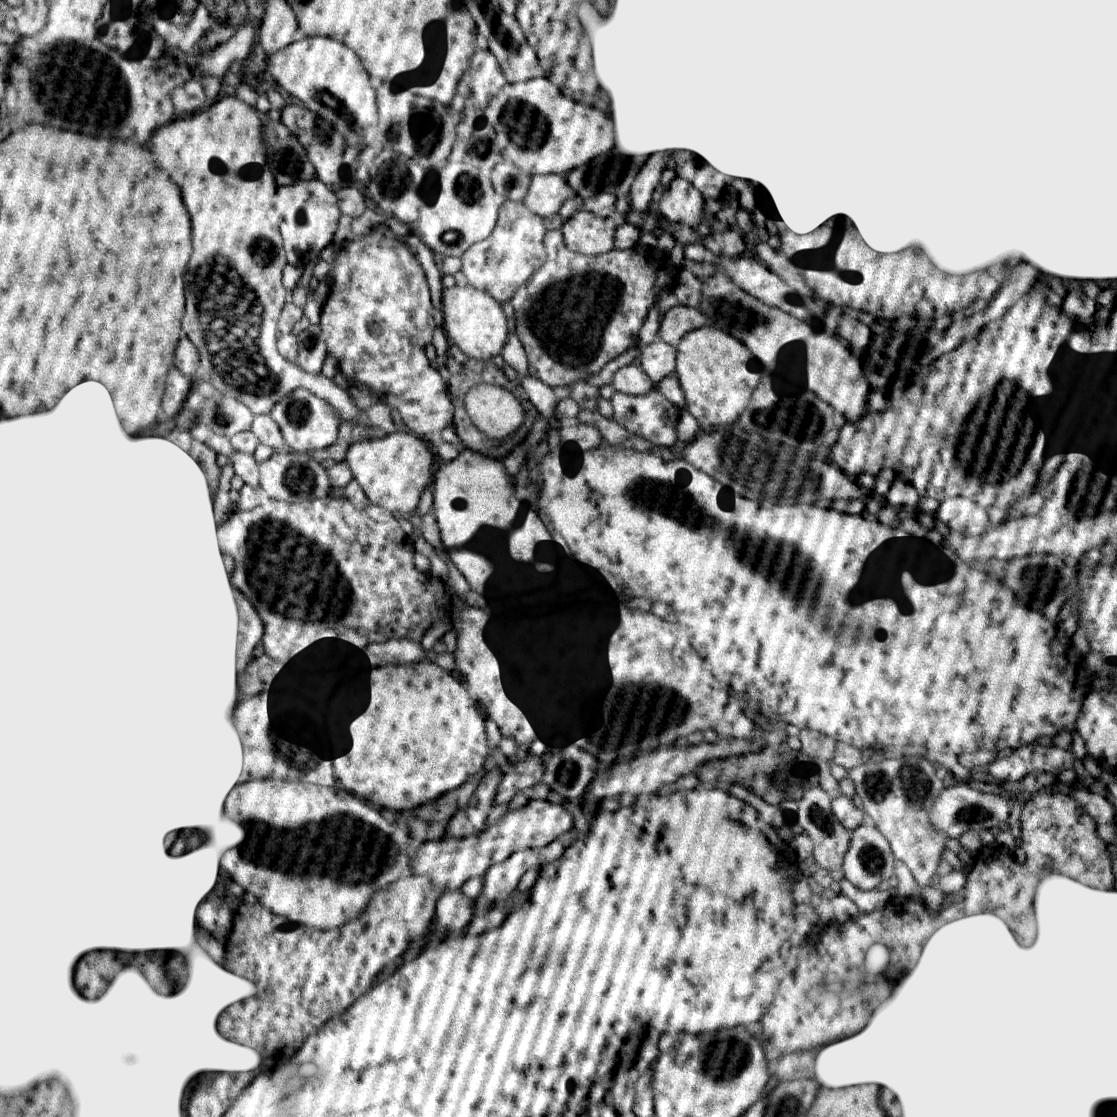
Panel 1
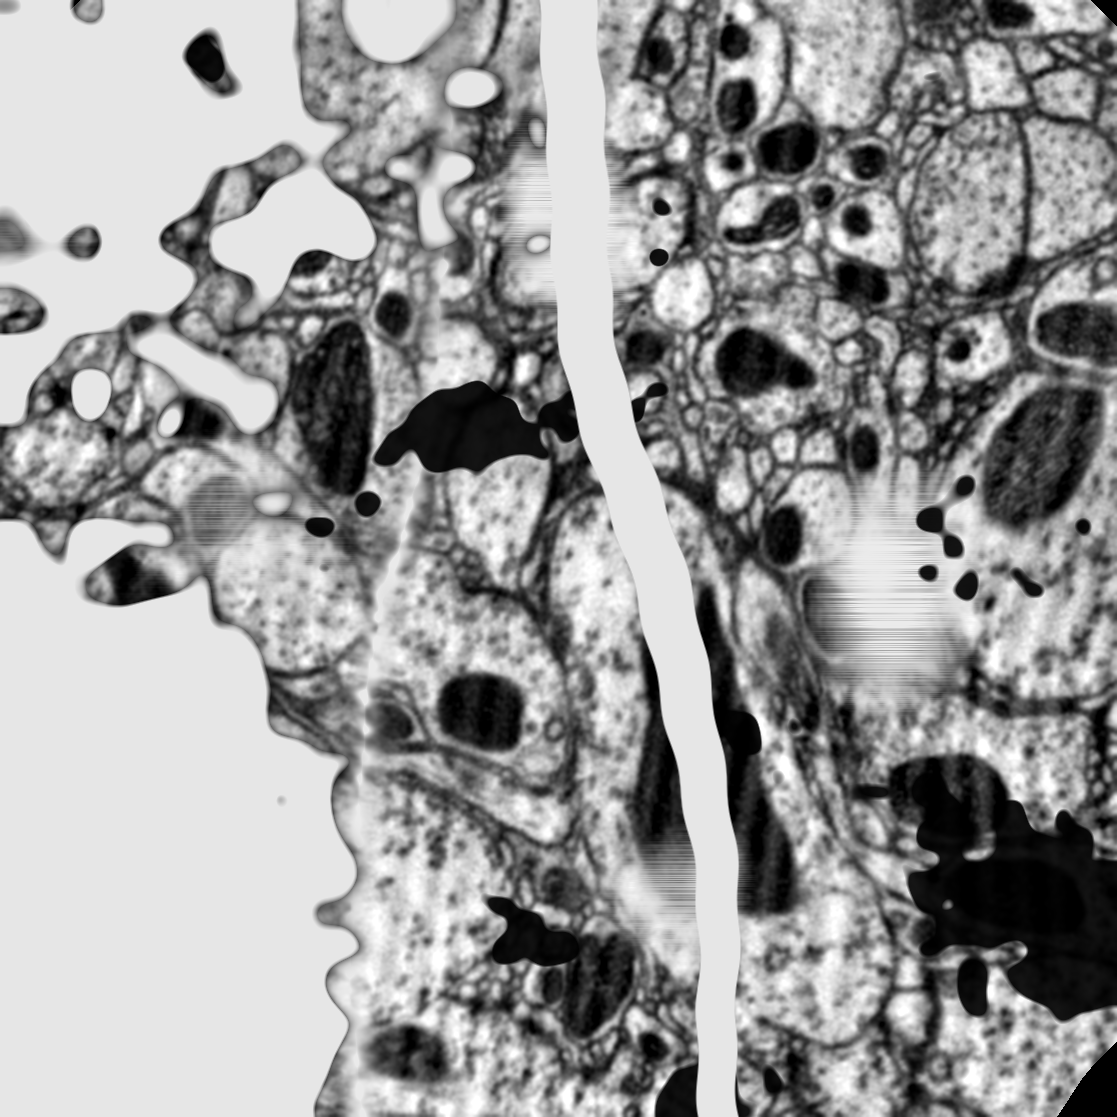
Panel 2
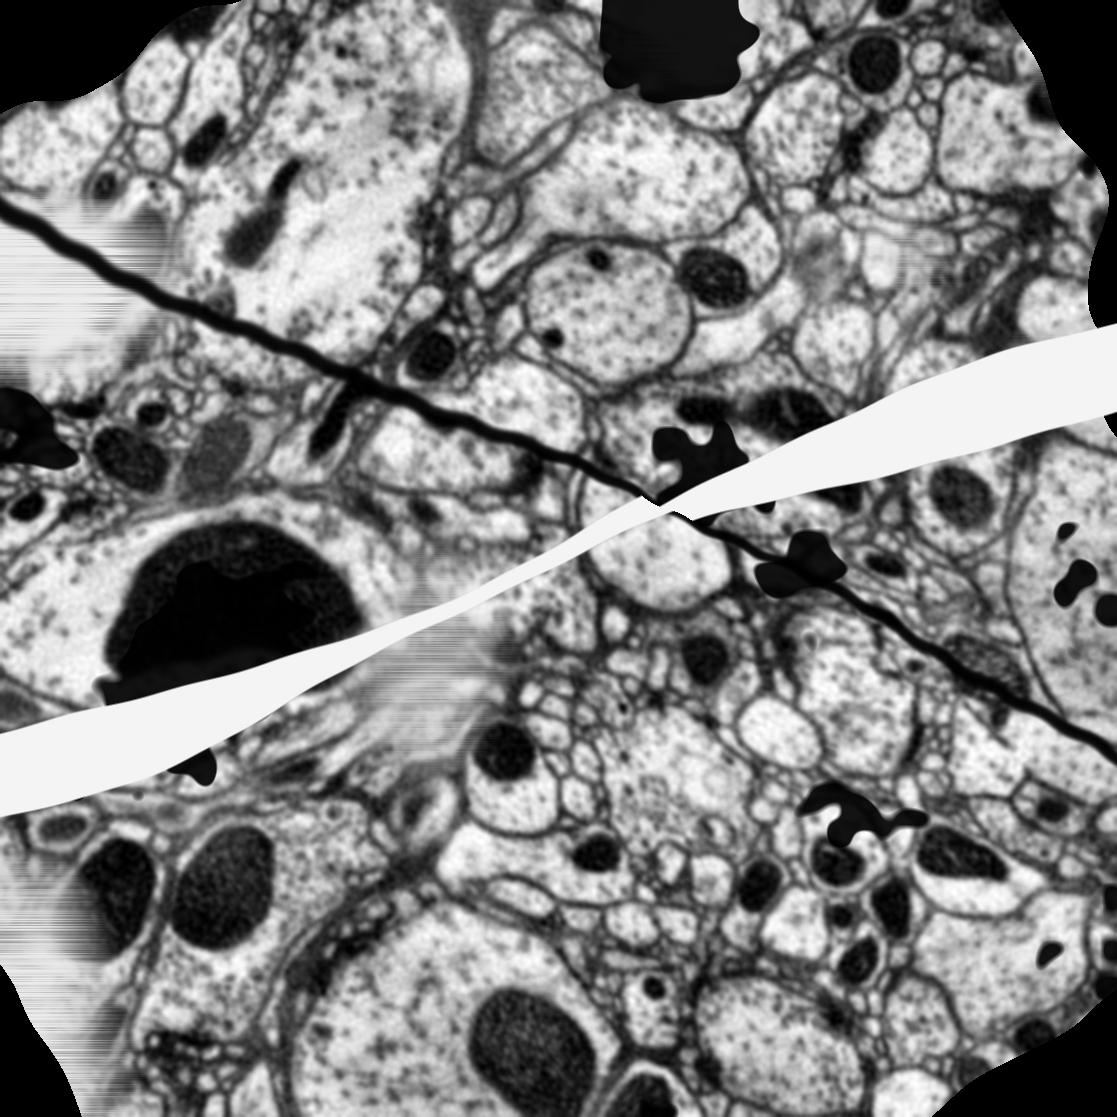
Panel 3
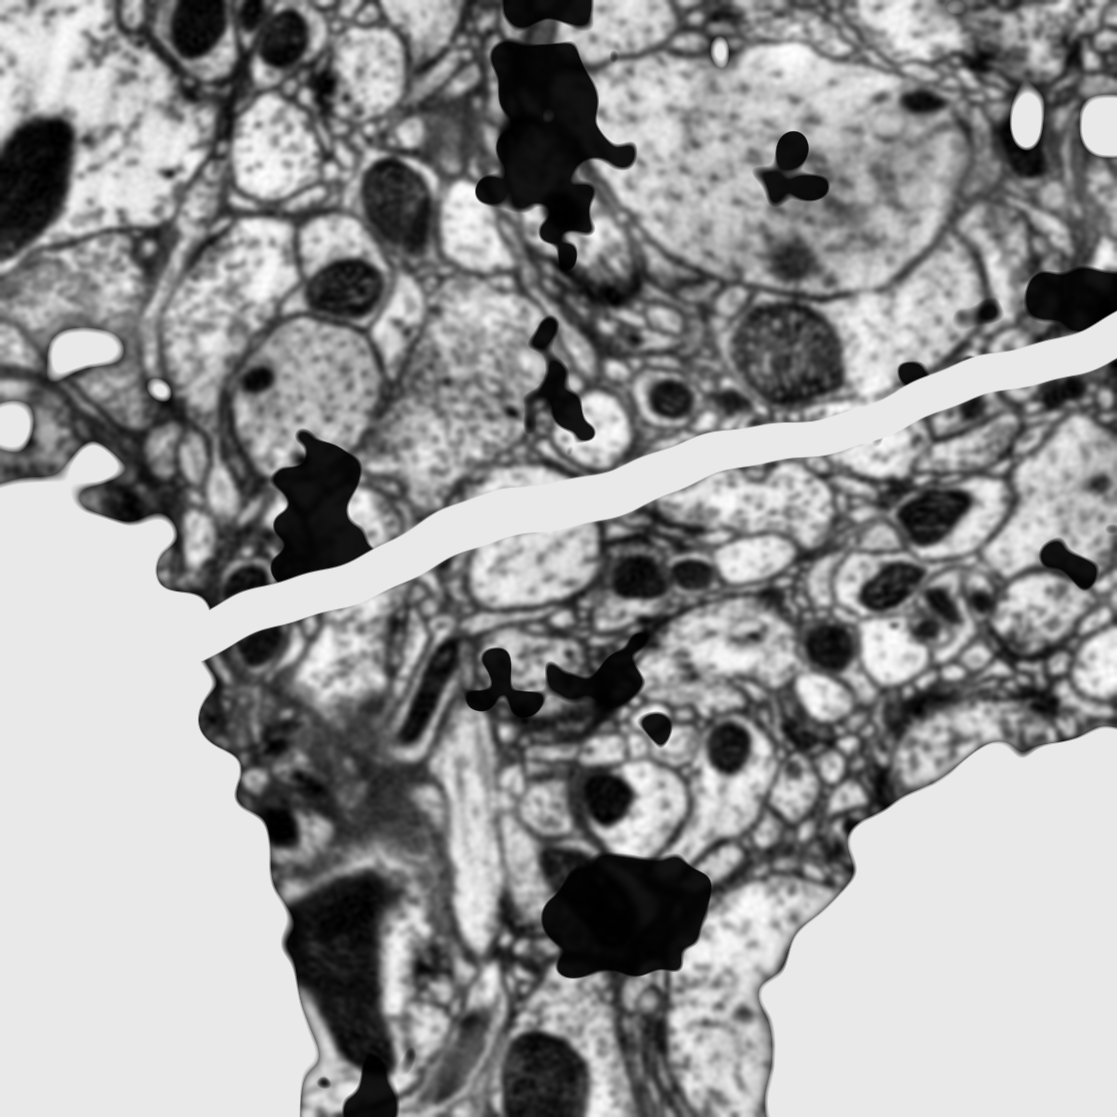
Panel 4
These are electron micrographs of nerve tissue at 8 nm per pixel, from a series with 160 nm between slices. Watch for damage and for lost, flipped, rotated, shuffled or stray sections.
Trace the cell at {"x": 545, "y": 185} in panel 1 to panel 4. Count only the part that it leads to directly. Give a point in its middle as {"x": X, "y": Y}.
{"x": 822, "y": 568}

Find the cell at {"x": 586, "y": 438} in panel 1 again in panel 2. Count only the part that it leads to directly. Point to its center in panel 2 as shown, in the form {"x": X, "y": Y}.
{"x": 658, "y": 453}

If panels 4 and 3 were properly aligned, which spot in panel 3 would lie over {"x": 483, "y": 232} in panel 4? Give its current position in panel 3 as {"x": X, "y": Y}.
{"x": 843, "y": 356}

